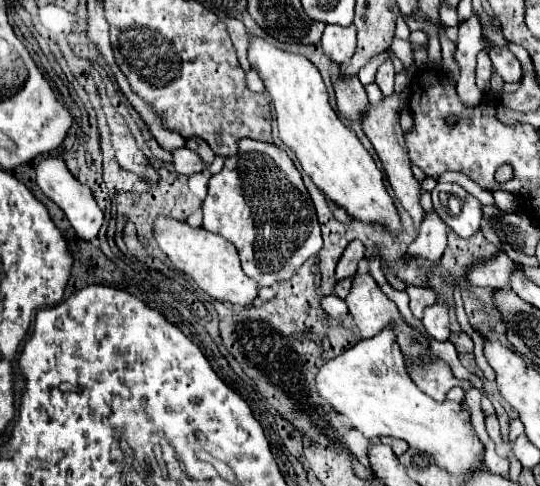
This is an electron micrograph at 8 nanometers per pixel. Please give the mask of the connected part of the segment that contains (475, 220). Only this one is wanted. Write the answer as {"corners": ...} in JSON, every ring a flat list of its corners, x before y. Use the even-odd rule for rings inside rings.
{"corners":[[437,183,431,191,435,213,459,237,471,237,483,217,481,203,455,183]]}

